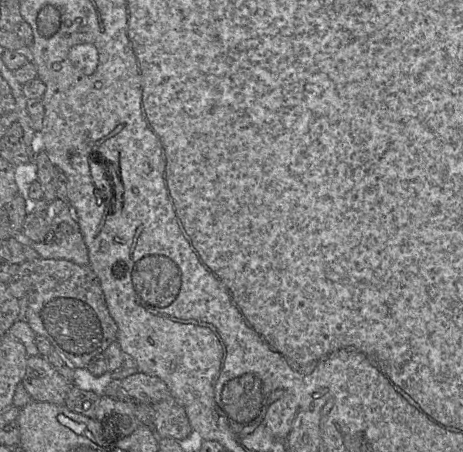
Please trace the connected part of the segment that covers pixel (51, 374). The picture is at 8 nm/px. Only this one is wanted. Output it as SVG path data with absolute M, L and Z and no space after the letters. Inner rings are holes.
M29 356L22 381L32 400L64 405L73 384L41 356Z

